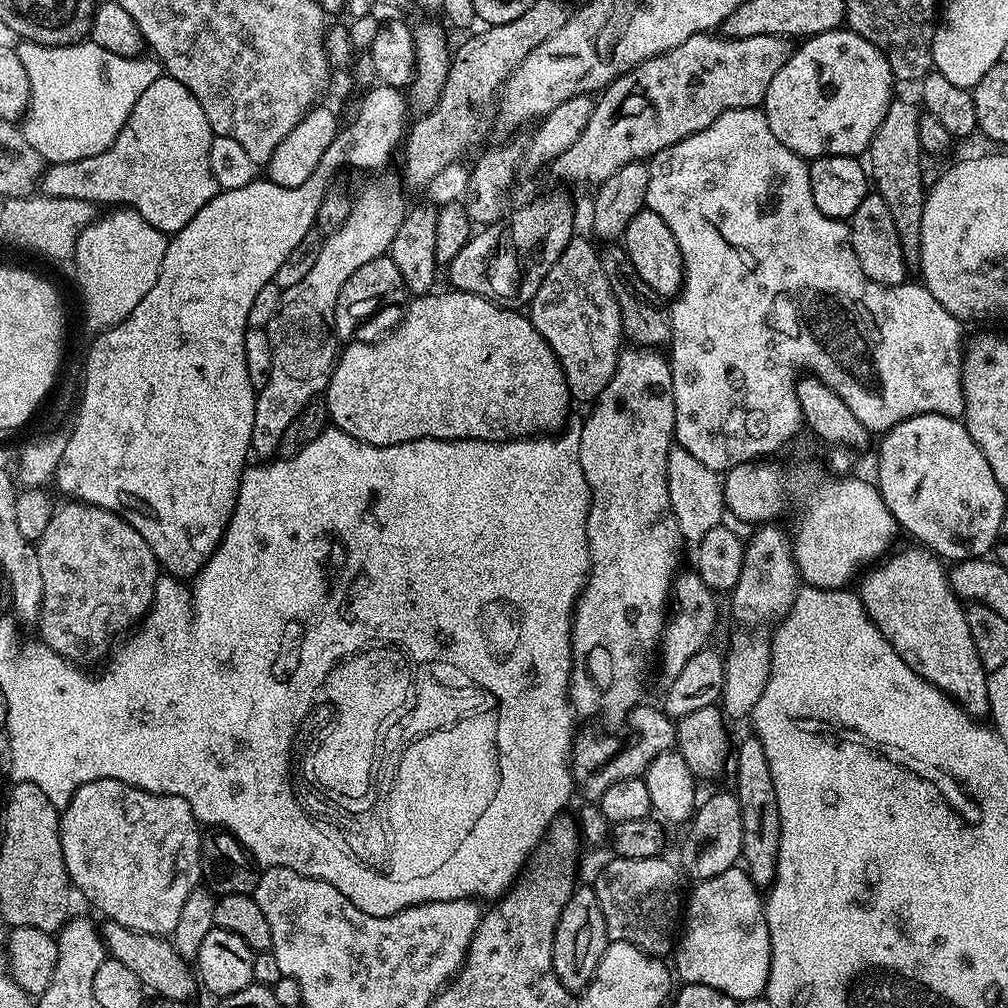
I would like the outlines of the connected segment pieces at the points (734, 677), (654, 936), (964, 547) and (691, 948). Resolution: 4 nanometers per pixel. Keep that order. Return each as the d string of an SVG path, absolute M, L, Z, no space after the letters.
M769 522L757 527L752 537L747 537L742 572L737 584L730 591L732 616L741 628L741 632L733 634L732 645L726 651L722 711L725 717L731 719L732 716L736 720L743 716L744 719L751 717L758 698L762 698L762 690L766 690L766 682L772 673L772 641L769 629L779 624L792 609L802 587L789 533L784 533L782 529L775 528L776 526Z
M660 856L612 858L601 870L600 877L594 881L594 887L602 918L606 922L609 941L630 942L644 952L658 957L663 957L664 952L673 951L674 937L678 932L678 917L682 912L681 873L675 863L672 865L664 859Z
M918 414L898 422L883 433L879 440L880 453L876 456L874 483L880 489L890 514L894 514L897 525L901 529L906 528L916 539L913 541L919 542L945 561L959 562L987 557L1001 537L1006 490L998 478L994 478L990 462L986 462L974 438L970 438L963 419L942 414Z
M740 866L722 870L695 887L692 897L687 897L682 931L674 948L675 975L684 984L714 986L737 1002L761 999L768 990L772 953L761 889Z

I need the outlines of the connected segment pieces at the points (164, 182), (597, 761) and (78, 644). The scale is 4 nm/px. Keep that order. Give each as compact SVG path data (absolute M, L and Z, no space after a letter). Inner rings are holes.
M164 74L150 82L138 102L132 104L130 118L105 152L65 164L48 164L38 188L54 198L85 199L95 206L127 206L158 231L174 234L218 191L210 168L213 135L198 98L182 82Z
M637 706L623 717L620 733L617 736L604 736L596 740L592 732L584 732L575 737L570 753L572 783L585 801L599 802L606 794L606 786L622 782L622 778L643 777L645 770L654 758L663 752L676 748L676 724L673 717L665 716L663 711L647 712L644 706Z
M64 503L68 504L51 513L45 533L35 541L38 567L42 570L39 639L65 660L84 662L80 660L96 660L104 651L107 653L119 632L127 633L148 613L148 607L154 602L154 590L162 569L156 563L156 555L146 538L142 538L142 534L138 534L130 522L93 504Z

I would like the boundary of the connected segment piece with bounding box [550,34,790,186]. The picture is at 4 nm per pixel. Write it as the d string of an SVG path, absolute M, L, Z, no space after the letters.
M701 34L686 38L682 46L674 46L674 50L658 54L624 75L617 76L599 93L589 124L582 130L581 137L550 164L553 174L568 184L599 186L622 166L651 161L664 148L682 142L682 138L690 138L690 134L698 134L698 130L706 130L706 126L710 126L710 122L717 120L726 110L760 108L770 82L774 82L774 74L782 70L789 58L789 41L782 36L737 40L717 36Z

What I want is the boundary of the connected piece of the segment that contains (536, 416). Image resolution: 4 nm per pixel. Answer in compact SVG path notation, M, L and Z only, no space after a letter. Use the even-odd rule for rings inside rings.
M433 290L427 294L417 295L403 309L403 311L405 310L404 321L389 336L384 336L381 340L374 341L373 344L367 344L366 341L357 339L355 342L348 342L343 345L337 362L332 367L332 376L328 380L328 387L322 396L328 404L327 419L338 430L342 430L362 442L373 444L379 448L401 444L407 440L427 439L498 440L503 442L506 440L531 438L537 434L547 433L549 430L559 429L569 419L567 416L570 397L568 395L568 387L566 386L566 378L558 358L550 350L550 346L544 341L540 331L534 327L531 319L523 311L515 308L503 308L486 298L482 298L478 294L457 292L455 290L447 290L448 292L440 291Z

